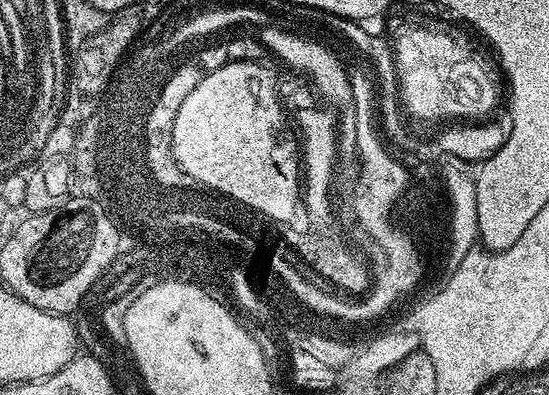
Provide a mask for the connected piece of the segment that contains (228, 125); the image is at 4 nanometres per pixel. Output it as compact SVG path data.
M259 61L227 62L224 66L205 73L201 82L186 96L186 100L178 109L177 118L173 124L173 159L181 169L189 174L193 183L199 184L201 182L202 185L209 186L212 190L221 190L221 195L227 196L241 207L253 206L265 219L270 220L273 214L276 214L276 218L285 217L287 213L291 213L291 206L296 206L296 172L293 166L296 157L292 152L292 149L296 147L296 139L293 131L291 129L288 131L288 122L284 119L284 112L286 113L286 110L282 105L281 97L279 100L276 96L276 86L272 83L272 78L268 75L268 70L264 64Z

